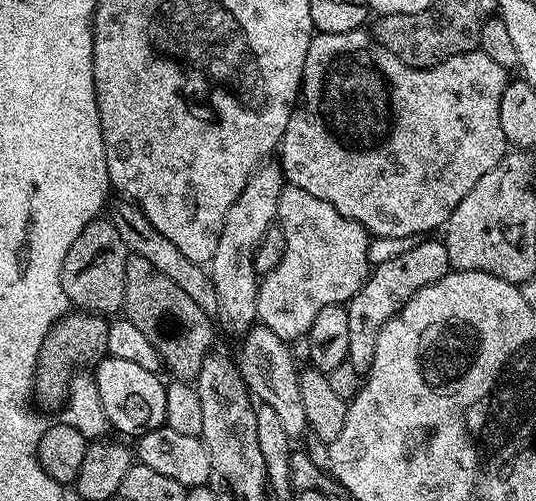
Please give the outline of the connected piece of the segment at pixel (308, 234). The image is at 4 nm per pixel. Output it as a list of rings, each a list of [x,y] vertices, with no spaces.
[[[285,185],[282,189],[276,217],[278,226],[284,234],[286,249],[282,253],[282,261],[278,261],[278,265],[274,265],[274,269],[259,280],[256,318],[285,341],[303,340],[310,325],[314,325],[314,317],[318,317],[320,310],[326,309],[326,305],[347,304],[348,300],[354,297],[354,293],[362,289],[370,270],[368,262],[370,236],[367,229],[358,225],[358,221],[342,217],[342,213],[338,213],[334,205],[314,197],[314,193],[306,193],[306,189],[298,189],[291,185]]]

